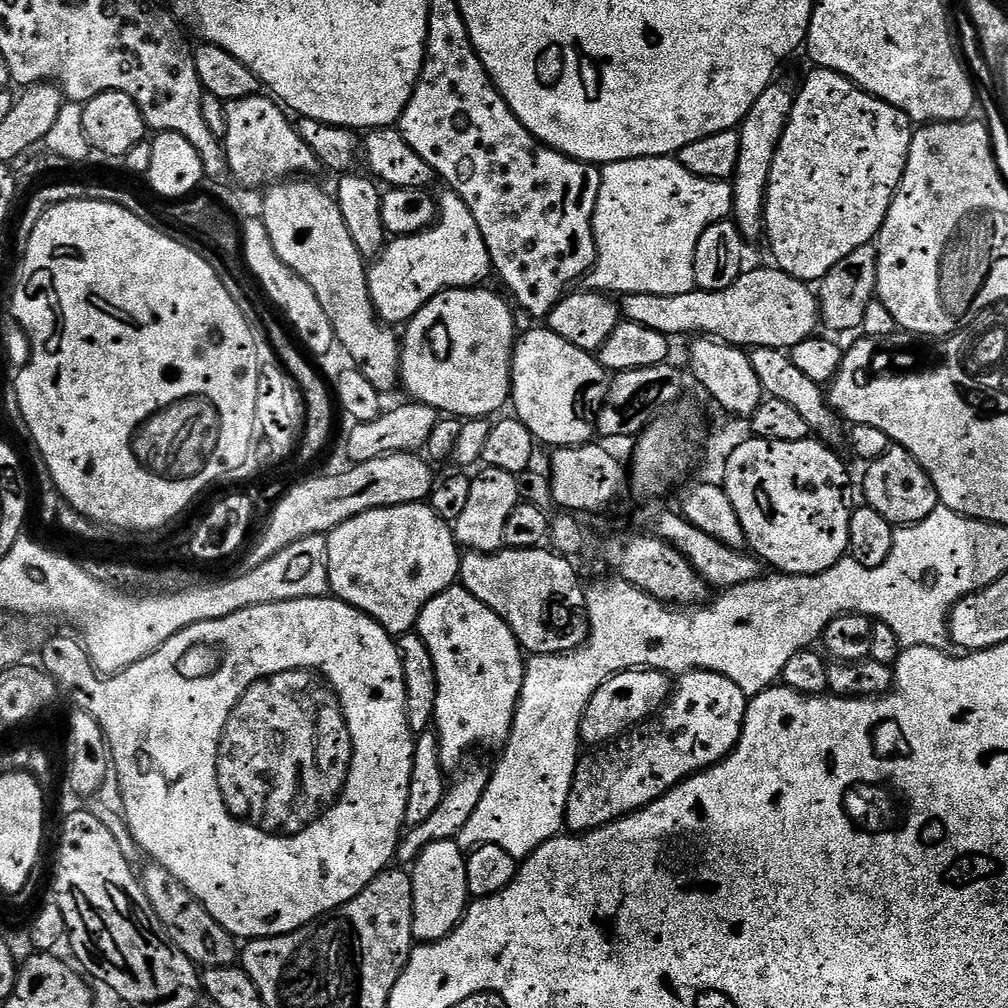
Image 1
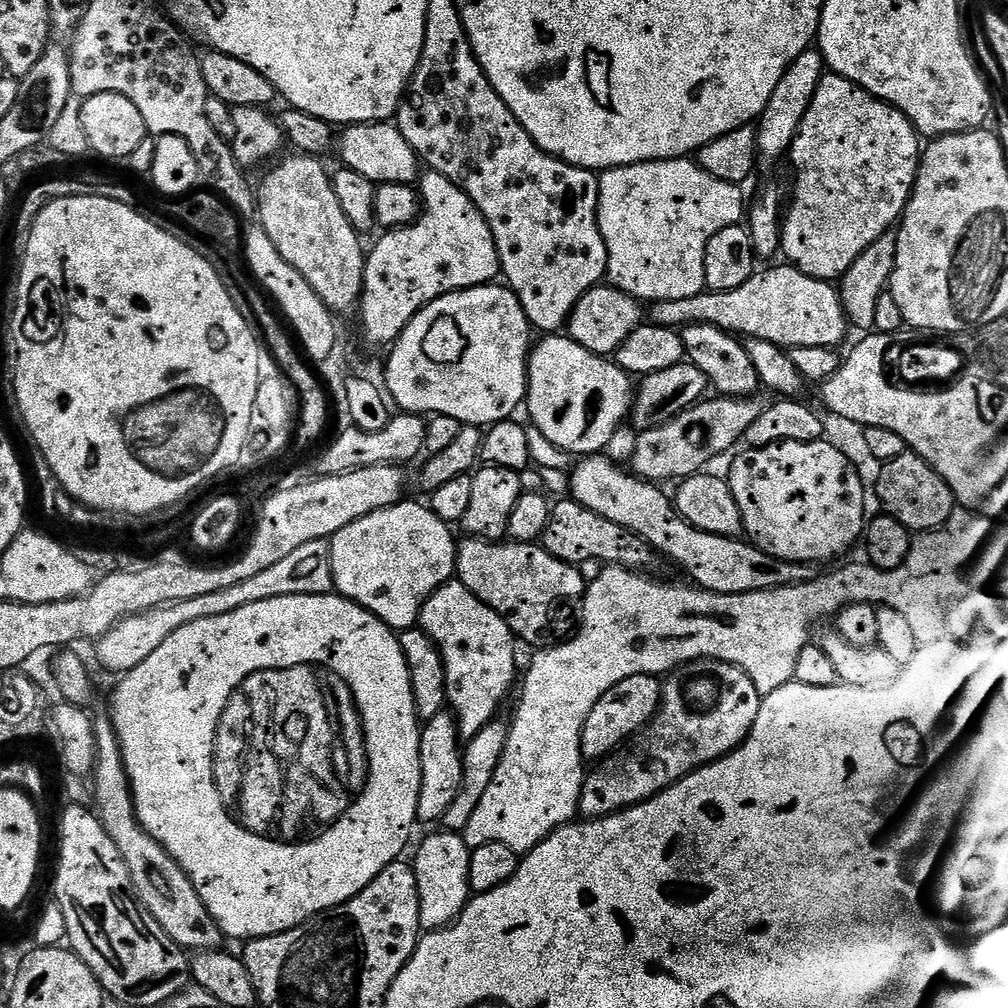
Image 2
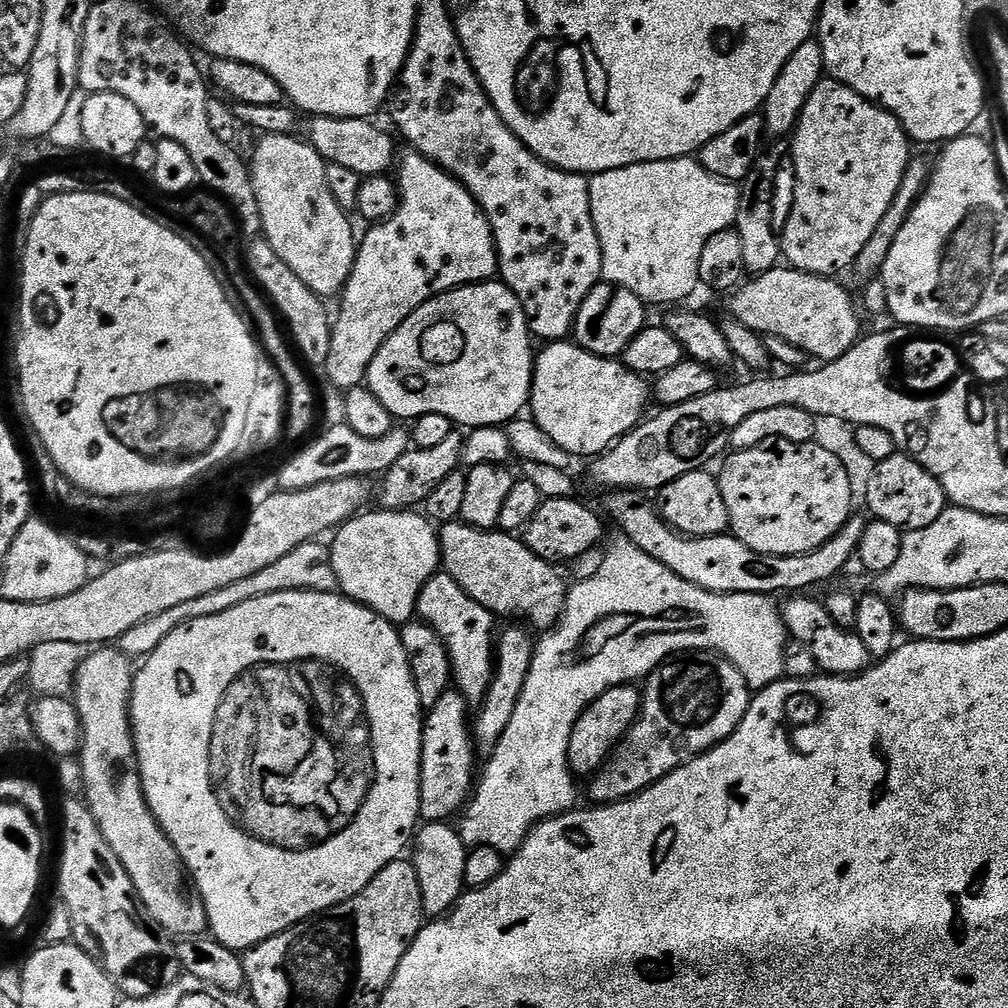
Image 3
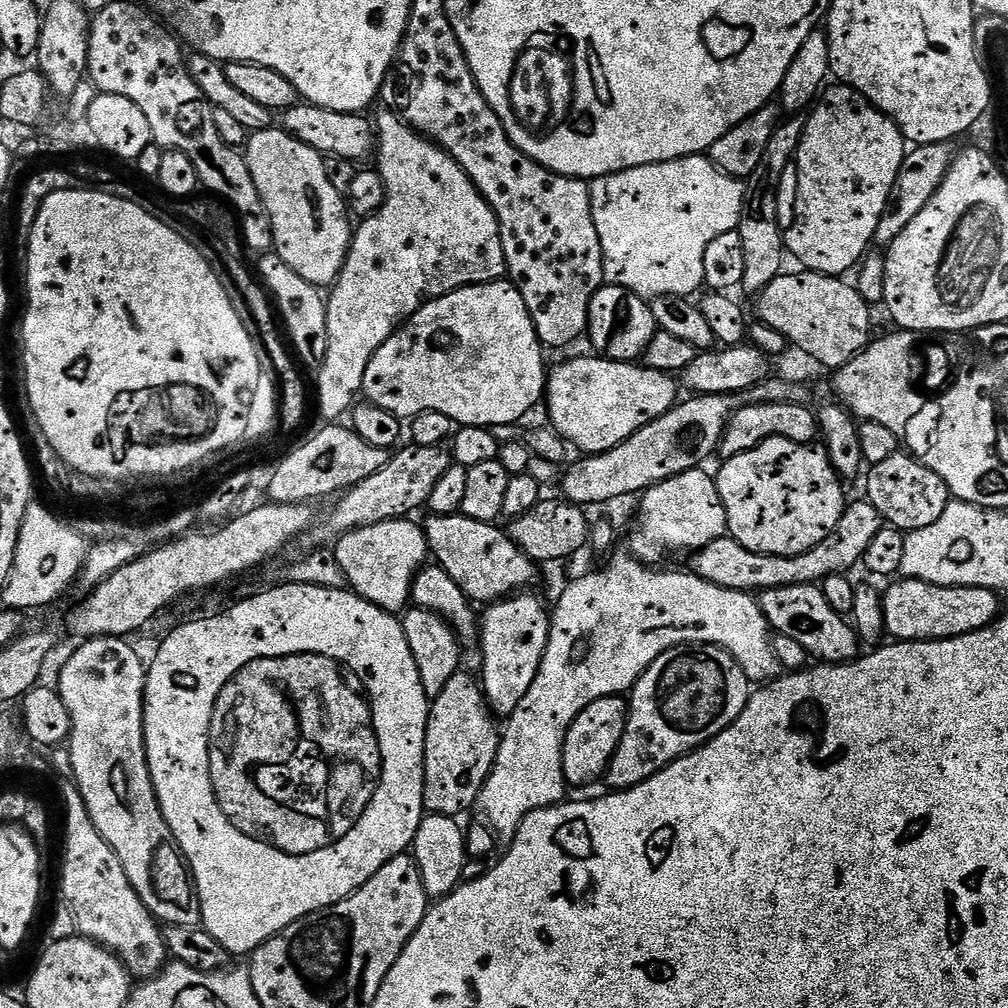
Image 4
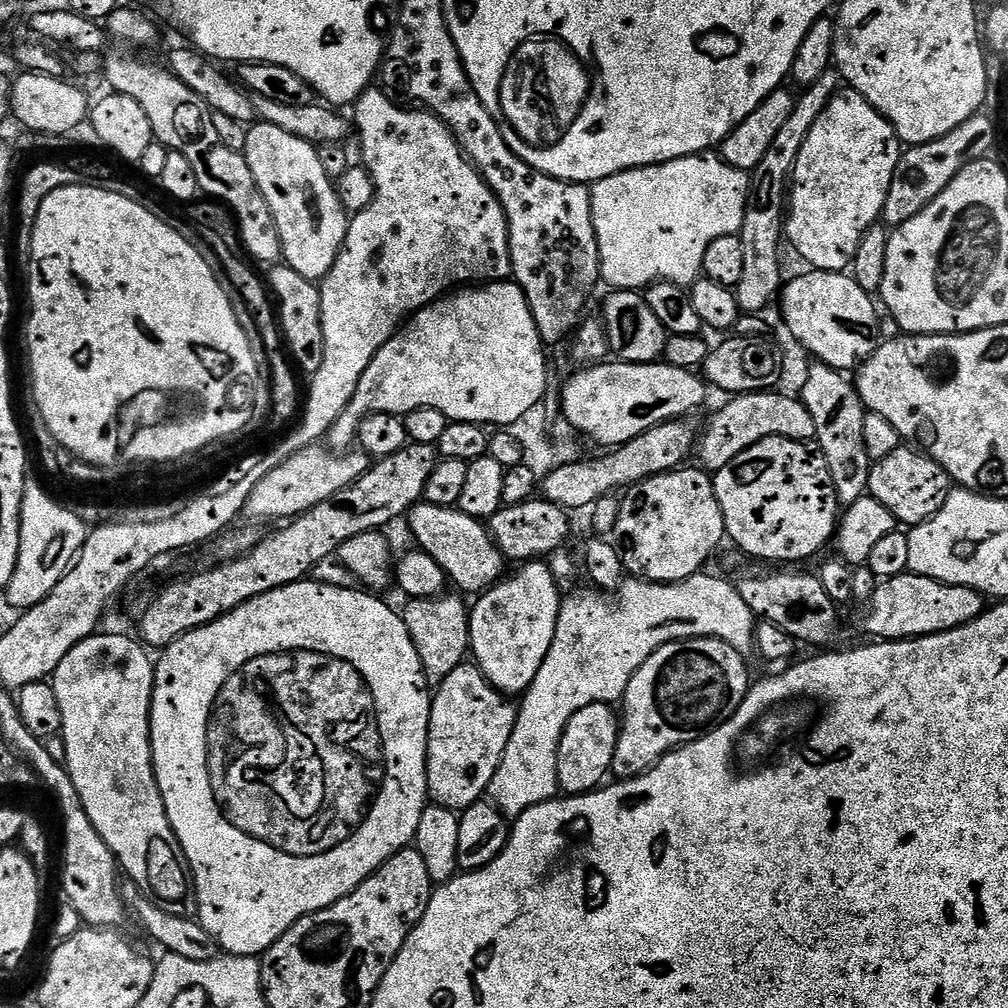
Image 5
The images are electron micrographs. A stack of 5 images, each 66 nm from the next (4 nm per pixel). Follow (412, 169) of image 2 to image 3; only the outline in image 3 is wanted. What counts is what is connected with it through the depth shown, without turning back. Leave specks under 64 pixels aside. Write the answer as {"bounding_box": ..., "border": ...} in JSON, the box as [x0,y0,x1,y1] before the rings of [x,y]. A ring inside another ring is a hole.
{"bounding_box":[306,116,397,178],"border":[[[312,116],[309,121],[309,124],[308,121],[306,124],[307,143],[311,144],[317,154],[328,164],[346,166],[346,170],[354,170],[354,174],[358,174],[361,178],[382,176],[393,171],[394,161],[397,159],[396,144],[392,141],[393,133],[379,128],[375,124],[377,122],[375,119]],[[392,159],[394,159],[393,164]]]}

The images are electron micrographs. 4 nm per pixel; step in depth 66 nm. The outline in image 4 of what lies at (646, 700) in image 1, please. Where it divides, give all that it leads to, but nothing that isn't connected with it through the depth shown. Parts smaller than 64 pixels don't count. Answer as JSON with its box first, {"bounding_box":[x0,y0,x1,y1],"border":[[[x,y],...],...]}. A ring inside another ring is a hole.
{"bounding_box":[562,695,629,788],"border":[[[623,695],[598,698],[574,718],[570,730],[564,739],[562,750],[562,770],[564,779],[569,785],[584,788],[596,779],[603,777],[608,770],[612,755],[618,750],[618,742],[622,742],[622,734],[628,721],[629,701]]]}

